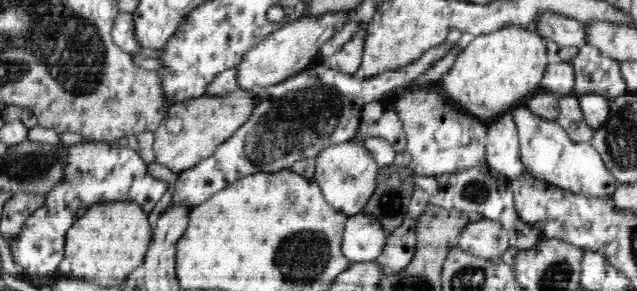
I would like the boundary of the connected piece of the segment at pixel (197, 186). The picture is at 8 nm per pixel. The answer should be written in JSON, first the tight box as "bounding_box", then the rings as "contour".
{"bounding_box":[171,41,457,207],"contour":[[[444,41],[426,50],[410,65],[368,79],[360,74],[335,72],[319,61],[307,70],[287,77],[282,83],[258,89],[258,107],[248,121],[229,140],[222,142],[212,157],[188,171],[178,173],[171,205],[182,202],[198,207],[240,177],[291,170],[292,165],[302,159],[315,159],[325,147],[355,142],[362,121],[362,109],[366,104],[391,99],[398,89],[404,89],[428,72],[438,60],[457,47],[457,43]]]}

